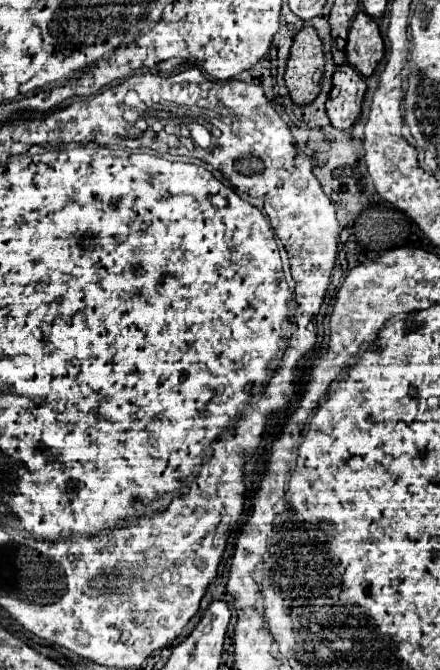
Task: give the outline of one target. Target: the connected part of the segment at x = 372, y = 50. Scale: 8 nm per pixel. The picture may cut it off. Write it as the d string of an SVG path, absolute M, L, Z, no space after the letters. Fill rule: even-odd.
M357 13L347 39L347 63L363 77L371 77L385 55L377 23L367 13Z

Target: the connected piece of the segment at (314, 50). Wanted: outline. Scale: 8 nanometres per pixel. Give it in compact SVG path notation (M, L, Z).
M305 27L293 39L285 73L289 97L295 105L309 105L317 99L321 91L323 67L325 59L321 39L313 27Z

